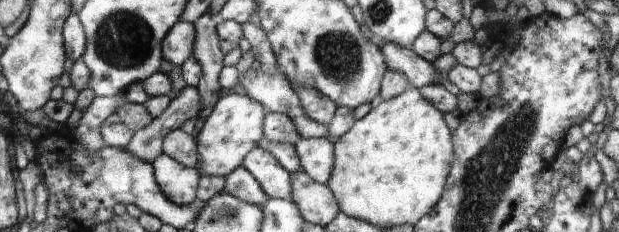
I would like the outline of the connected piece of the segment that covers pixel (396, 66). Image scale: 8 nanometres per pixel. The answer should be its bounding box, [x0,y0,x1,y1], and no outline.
[382,42,440,89]

